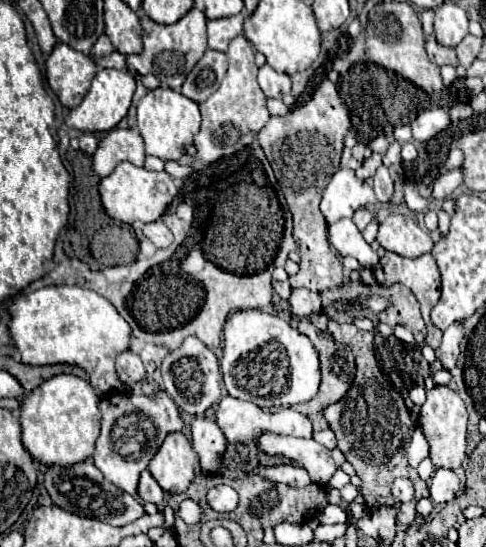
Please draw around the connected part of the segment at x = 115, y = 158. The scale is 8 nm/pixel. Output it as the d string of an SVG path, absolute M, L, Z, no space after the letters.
M135 128L109 130L93 154L93 170L103 178L109 176L123 160L135 166L143 166L145 162L143 138Z

